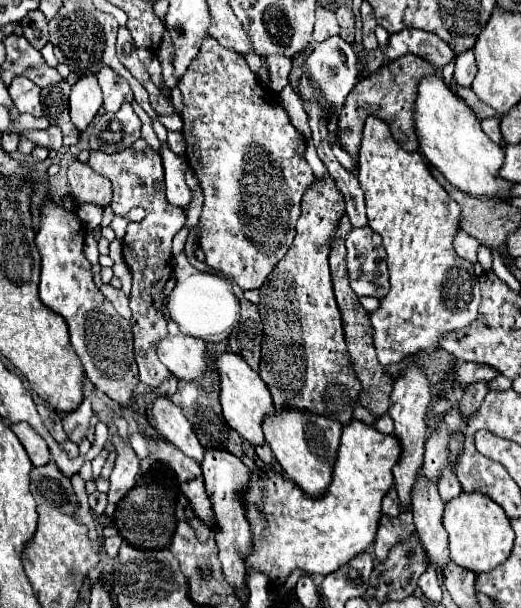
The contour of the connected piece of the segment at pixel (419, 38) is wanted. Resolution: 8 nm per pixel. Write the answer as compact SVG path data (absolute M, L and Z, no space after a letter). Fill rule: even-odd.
M405 29L405 31L393 33L389 37L389 43L385 47L387 59L393 61L407 53L425 59L435 69L443 69L447 63L451 63L455 59L453 49L447 47L437 35L423 33L419 29Z

